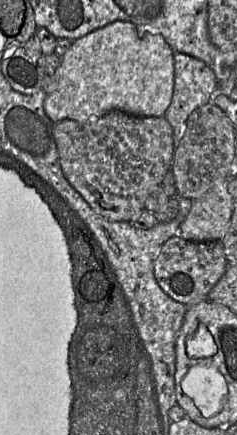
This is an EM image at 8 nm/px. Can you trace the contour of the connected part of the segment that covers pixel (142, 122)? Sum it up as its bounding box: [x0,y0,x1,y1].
[53,110,173,221]

